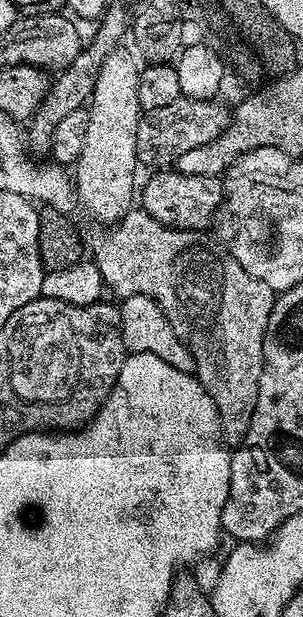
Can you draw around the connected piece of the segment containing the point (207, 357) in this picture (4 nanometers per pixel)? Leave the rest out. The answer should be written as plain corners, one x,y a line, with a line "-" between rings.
142,209
127,211
111,229
101,231
104,232
101,235
94,236
92,243
90,239
90,255
95,262
96,268
100,271
100,276
104,279
105,288
109,292
113,291
117,297
145,295
160,306
166,321
170,321
174,333
178,333
178,337
190,349
190,353
194,357
194,365
196,366
194,374
206,389
206,393
214,401
216,411
220,415
220,432
225,444
232,449
239,447
250,429
250,421
254,417
254,409
258,401
258,381
262,377
262,365
264,364
264,334
266,333
266,325
270,321
270,309
276,300
276,295
270,289
270,285
258,281
258,277
250,277
250,273
246,273
246,269
242,269
242,265
238,265
238,261
234,261
232,254
225,247
221,247
211,234
205,233
203,230
183,231
177,227
167,227
162,225
162,221
154,221
154,217
147,215

